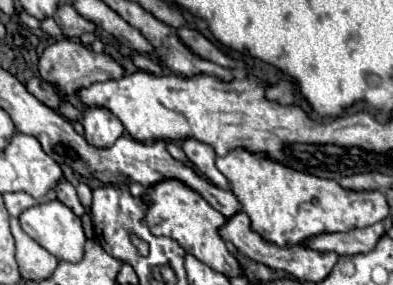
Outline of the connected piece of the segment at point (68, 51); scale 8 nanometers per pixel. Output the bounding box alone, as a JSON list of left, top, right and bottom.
[37,38,123,96]

